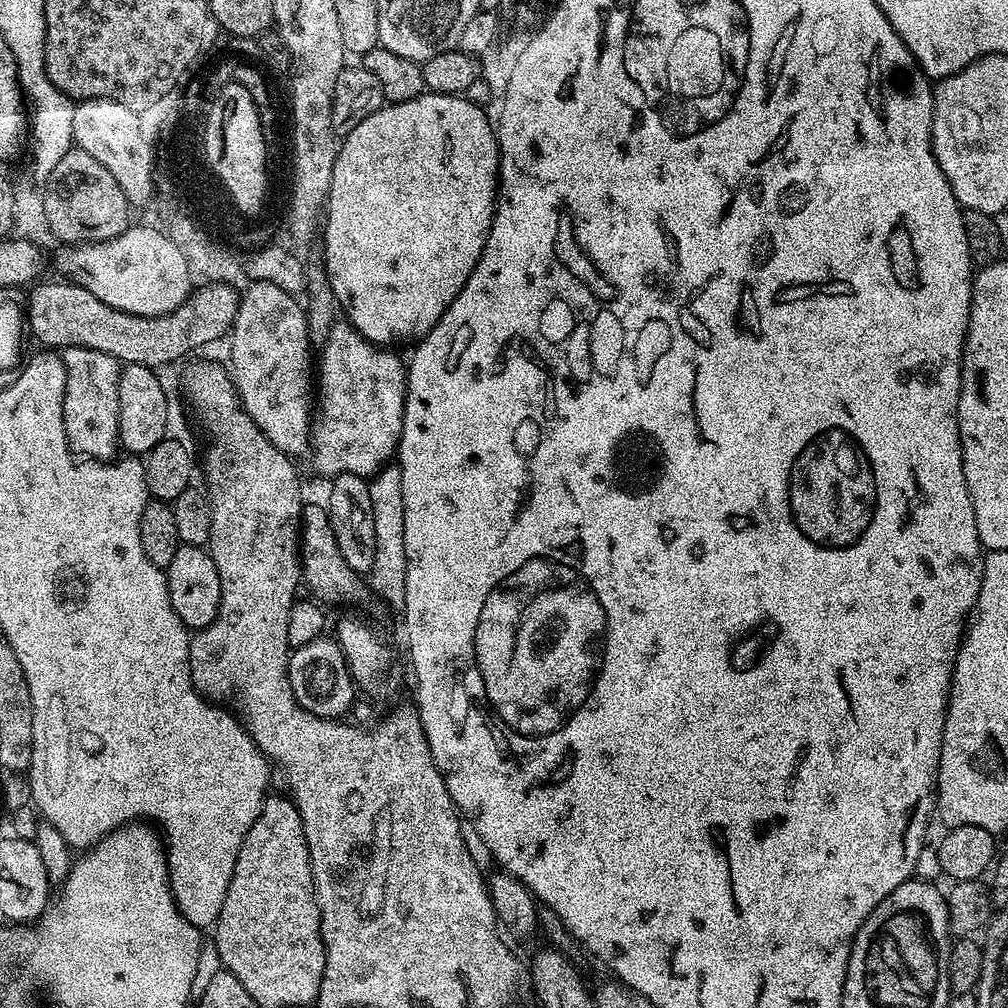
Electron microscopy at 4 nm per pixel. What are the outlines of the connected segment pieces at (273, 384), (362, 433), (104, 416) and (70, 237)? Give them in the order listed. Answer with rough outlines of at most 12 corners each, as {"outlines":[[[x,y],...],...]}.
{"outlines":[[[257,280],[232,323],[243,411],[279,452],[312,432],[297,297]],[[334,324],[316,468],[371,478],[397,455],[405,361]],[[63,349],[68,447],[111,461],[120,448],[122,365]],[[73,146],[43,188],[61,245],[130,227],[114,174]]]}

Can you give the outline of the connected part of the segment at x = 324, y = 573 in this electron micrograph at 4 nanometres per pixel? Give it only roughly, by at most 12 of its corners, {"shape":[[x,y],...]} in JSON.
{"shape":[[303,505],[300,576],[317,601],[356,602],[361,577],[342,558],[327,509]]}

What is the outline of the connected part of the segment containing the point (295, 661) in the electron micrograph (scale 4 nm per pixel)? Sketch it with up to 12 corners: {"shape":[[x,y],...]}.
{"shape":[[335,639],[293,649],[293,697],[340,720],[358,689]]}

